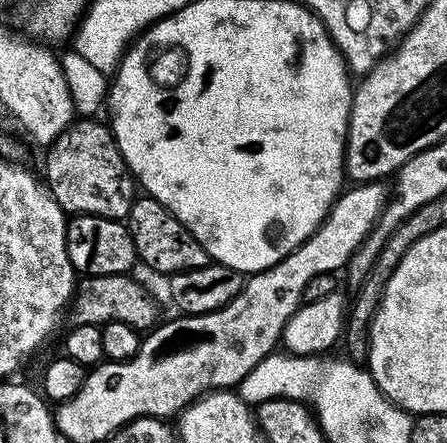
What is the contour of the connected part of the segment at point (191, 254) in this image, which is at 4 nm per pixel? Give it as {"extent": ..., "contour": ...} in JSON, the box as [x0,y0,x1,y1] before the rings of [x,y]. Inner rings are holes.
{"extent":[127,196,211,275],"contour":[[[138,196],[130,207],[127,224],[131,239],[135,243],[137,260],[142,266],[145,264],[147,268],[154,269],[157,273],[168,275],[210,264],[211,258],[203,243],[199,243],[199,239],[195,239],[195,235],[191,235],[191,231],[187,231],[187,227],[183,227],[183,223],[179,223],[179,219],[175,219],[175,215],[171,215],[171,211],[167,211],[167,207],[163,207],[163,203],[159,203],[154,197]]]}

